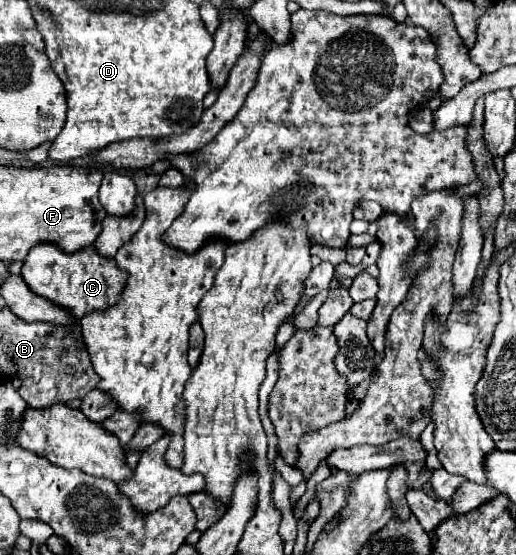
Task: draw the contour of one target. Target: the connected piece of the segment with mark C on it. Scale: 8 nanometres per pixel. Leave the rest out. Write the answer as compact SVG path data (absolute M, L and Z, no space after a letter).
M53 243L35 245L23 263L21 275L35 295L57 303L57 307L73 311L75 319L83 319L93 311L105 311L113 307L113 303L121 299L121 291L125 289L127 281L127 275L117 269L115 259L101 257L95 247L67 255Z

